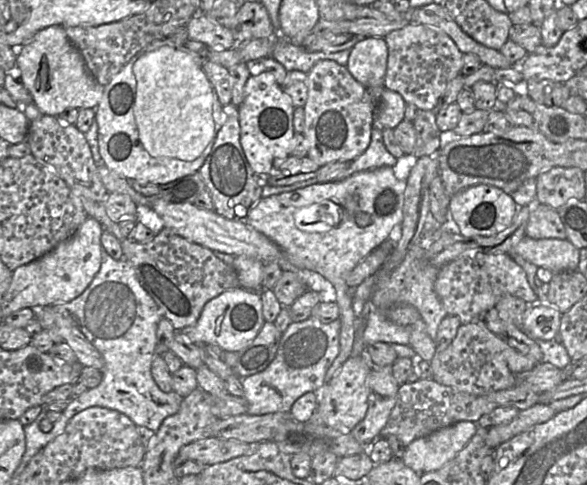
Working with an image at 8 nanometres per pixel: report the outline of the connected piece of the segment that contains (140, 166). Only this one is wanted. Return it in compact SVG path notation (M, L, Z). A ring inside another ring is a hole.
M170 38L156 40L148 44L138 54L136 54L105 86L102 99L96 107L95 120L98 123L98 144L99 152L105 165L124 176L130 182L151 182L157 185L164 185L173 182L187 175L192 175L200 170L206 158L212 151L219 131L225 122L224 106L220 103L216 90L213 87L212 112L215 123L214 134L203 153L193 161L184 161L175 158L152 157L142 145L135 120L137 82L133 73L135 63L144 55L167 46L177 51L183 52L191 57L197 64L202 65L196 53L190 51L185 46L178 45Z

